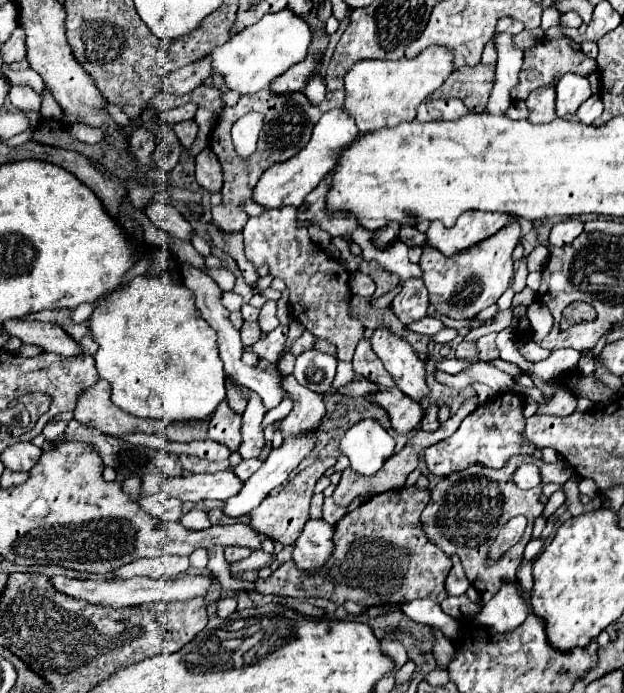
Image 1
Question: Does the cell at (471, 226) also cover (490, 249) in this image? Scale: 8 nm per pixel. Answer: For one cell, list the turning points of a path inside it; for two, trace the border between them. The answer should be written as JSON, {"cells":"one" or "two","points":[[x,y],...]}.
{"cells":"two","points":[[458,254],[477,245],[480,241],[494,236],[494,233],[497,233],[506,225]]}

